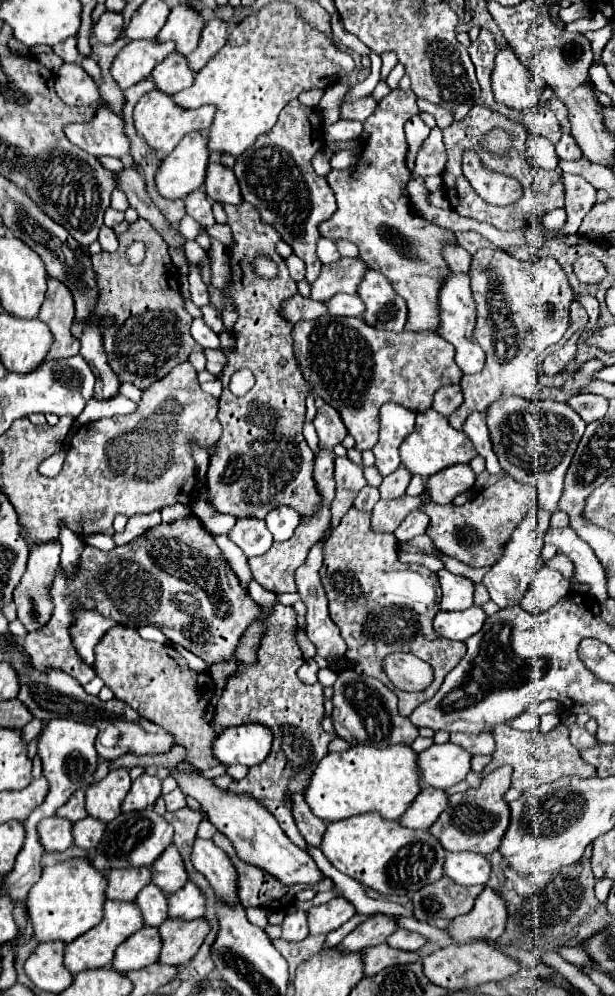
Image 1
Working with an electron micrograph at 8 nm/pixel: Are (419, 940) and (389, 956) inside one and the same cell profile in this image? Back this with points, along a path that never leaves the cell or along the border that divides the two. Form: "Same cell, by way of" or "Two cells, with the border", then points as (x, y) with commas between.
Two cells, with the border (386, 942), (387, 945), (389, 945), (389, 947), (394, 947), (395, 949), (421, 953)

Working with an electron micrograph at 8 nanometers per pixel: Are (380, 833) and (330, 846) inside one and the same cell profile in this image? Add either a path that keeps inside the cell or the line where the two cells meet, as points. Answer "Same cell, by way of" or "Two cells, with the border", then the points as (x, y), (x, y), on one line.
Same cell, by way of (379, 824), (363, 838)

